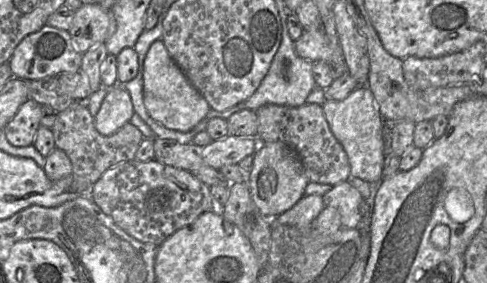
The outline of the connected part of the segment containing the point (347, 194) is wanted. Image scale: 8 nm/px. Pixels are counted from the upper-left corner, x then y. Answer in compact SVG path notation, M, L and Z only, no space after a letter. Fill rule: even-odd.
M344 181L334 185L322 196L325 207L335 208L341 217L342 227L356 228L361 218L360 204L363 201L361 193Z

